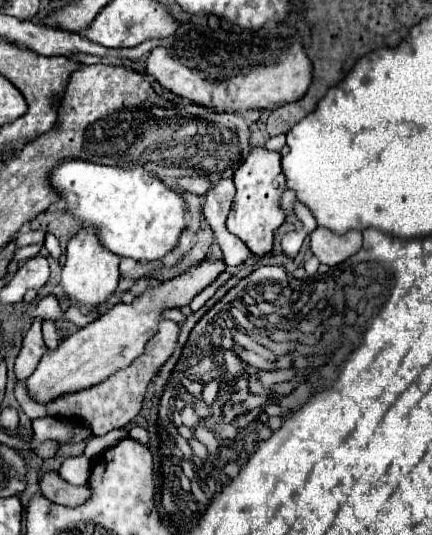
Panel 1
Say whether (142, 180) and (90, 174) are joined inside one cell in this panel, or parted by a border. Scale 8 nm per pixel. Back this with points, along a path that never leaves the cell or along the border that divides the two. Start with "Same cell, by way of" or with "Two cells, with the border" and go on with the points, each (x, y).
Same cell, by way of (116, 181)

